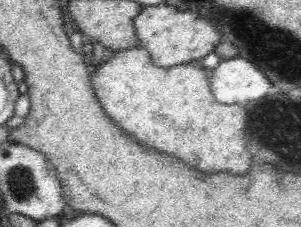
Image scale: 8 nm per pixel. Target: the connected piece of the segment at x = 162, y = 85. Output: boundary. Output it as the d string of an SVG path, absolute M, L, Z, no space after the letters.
M143 47L127 49L107 54L102 63L91 73L91 84L95 97L105 113L127 133L131 133L141 143L155 147L167 155L185 159L191 167L203 173L229 171L247 173L251 165L251 153L245 145L245 109L237 109L235 104L217 102L210 89L209 71L197 62L179 64L173 67L157 67L150 54Z

